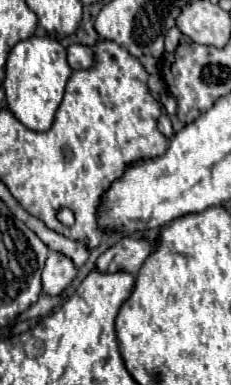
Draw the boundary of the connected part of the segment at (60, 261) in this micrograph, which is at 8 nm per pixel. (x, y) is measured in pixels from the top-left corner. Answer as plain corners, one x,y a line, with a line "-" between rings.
49,252
43,268
43,292
49,296
61,294
77,276
77,266
61,252

